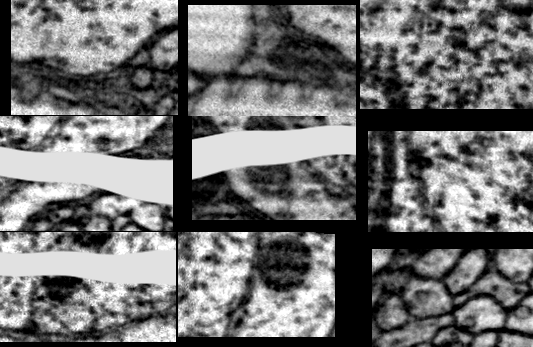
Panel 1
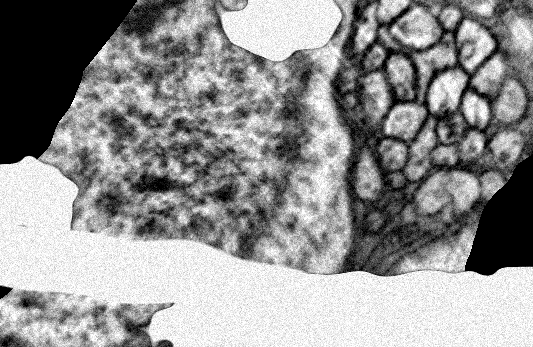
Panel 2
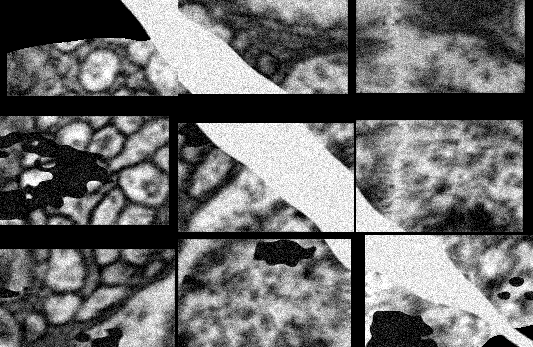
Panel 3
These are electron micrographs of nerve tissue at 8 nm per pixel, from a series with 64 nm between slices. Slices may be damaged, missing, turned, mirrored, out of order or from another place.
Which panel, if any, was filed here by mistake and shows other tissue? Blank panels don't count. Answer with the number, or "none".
none

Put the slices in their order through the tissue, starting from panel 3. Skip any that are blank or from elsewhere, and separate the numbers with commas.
3, 1, 2

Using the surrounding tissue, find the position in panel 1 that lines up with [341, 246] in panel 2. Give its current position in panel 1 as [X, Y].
[102, 60]

